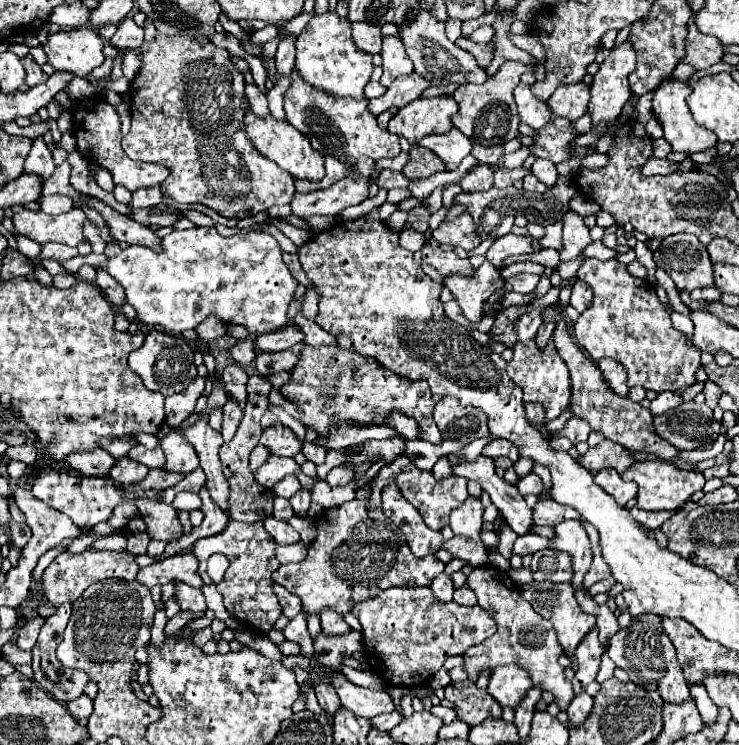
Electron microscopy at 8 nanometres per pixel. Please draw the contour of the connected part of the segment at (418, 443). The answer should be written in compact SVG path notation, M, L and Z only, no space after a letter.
M416 439L406 440L405 453L421 470L431 471L434 464L442 456L461 450L464 445L454 440L444 440L438 445Z

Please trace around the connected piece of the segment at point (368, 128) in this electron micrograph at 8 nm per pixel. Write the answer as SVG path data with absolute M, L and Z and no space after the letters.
M296 70L292 72L292 86L284 96L286 122L300 130L310 140L312 148L318 150L322 156L336 156L338 160L344 160L350 166L356 164L360 154L366 154L368 158L378 162L380 158L392 158L402 152L398 136L390 134L388 130L382 130L376 124L376 116L368 112L366 104L366 100L336 98L318 92L310 84L306 84L296 74Z

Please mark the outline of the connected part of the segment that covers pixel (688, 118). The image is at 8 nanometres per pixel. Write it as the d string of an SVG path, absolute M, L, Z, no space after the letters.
M662 82L654 94L654 100L652 100L652 110L654 110L654 116L658 118L658 122L662 124L662 130L664 130L664 138L666 142L672 146L672 152L684 152L684 154L694 154L694 152L704 152L704 150L710 150L716 146L716 136L698 126L692 118L692 112L686 104L686 98L690 94L690 88L684 84L684 82Z

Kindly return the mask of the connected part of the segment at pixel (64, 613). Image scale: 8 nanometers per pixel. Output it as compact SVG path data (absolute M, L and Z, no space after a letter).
M60 604L60 606L56 608L56 612L46 618L44 626L40 628L38 642L36 642L34 650L32 650L32 656L34 656L34 660L32 660L34 680L36 680L36 684L38 684L42 690L50 692L58 702L70 702L70 700L78 698L78 696L84 692L84 686L88 684L88 674L84 674L84 672L80 672L80 670L64 668L64 666L60 664L60 660L56 658L56 646L58 646L58 642L60 642L62 636L64 636L64 628L66 628L66 624L68 624L70 614L72 614L72 606L70 606L70 604Z

